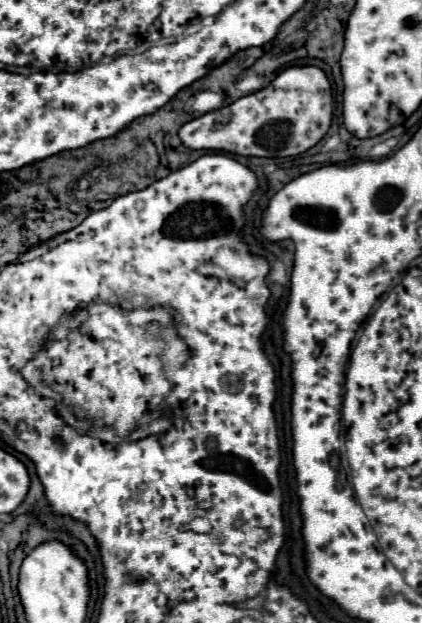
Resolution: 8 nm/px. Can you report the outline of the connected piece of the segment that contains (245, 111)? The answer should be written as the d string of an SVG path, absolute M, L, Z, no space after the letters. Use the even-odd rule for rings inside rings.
M290 66L266 88L186 122L180 128L180 140L192 150L222 150L238 156L282 158L298 156L316 146L328 132L330 122L332 90L324 70L318 66Z

